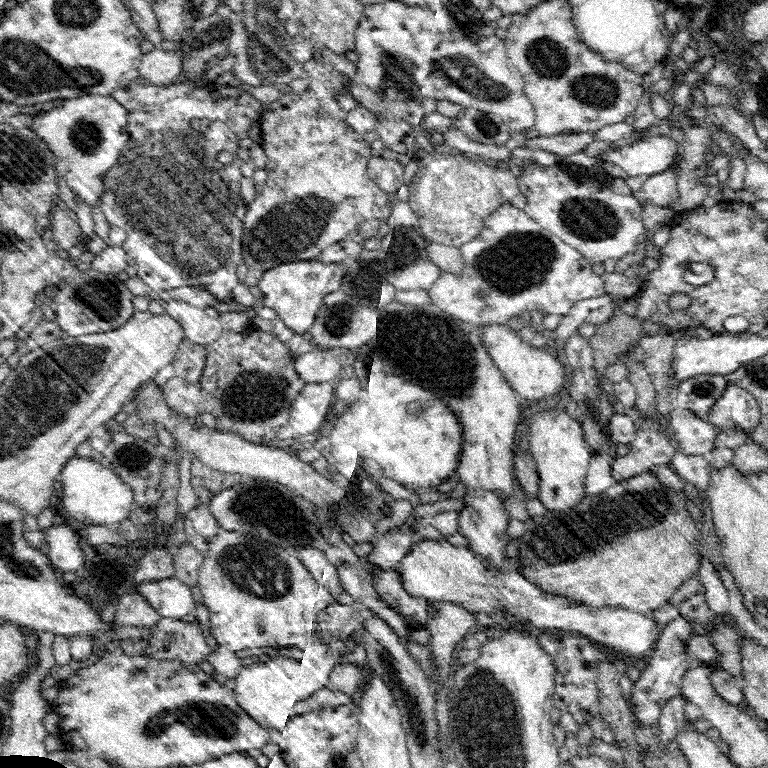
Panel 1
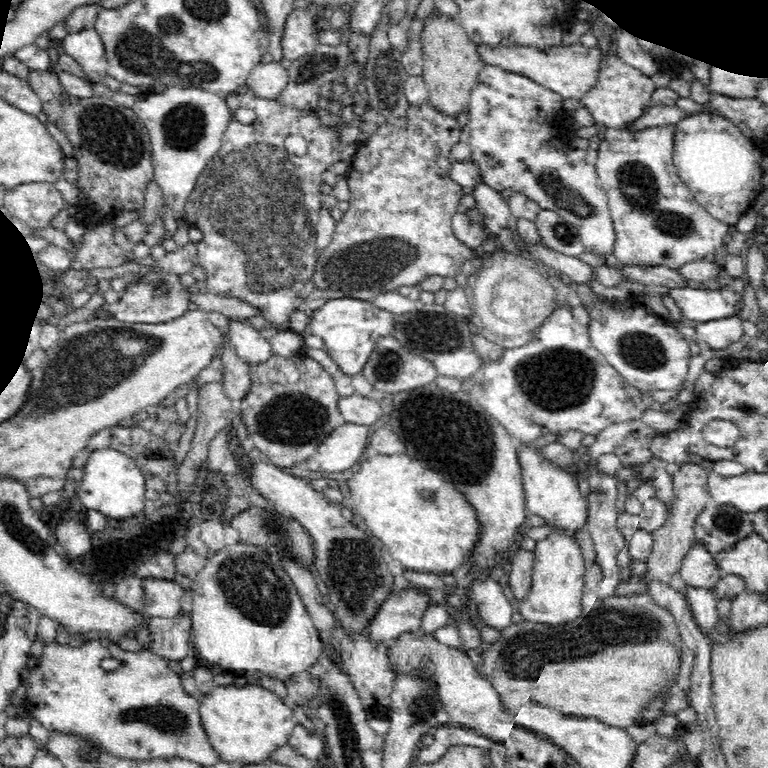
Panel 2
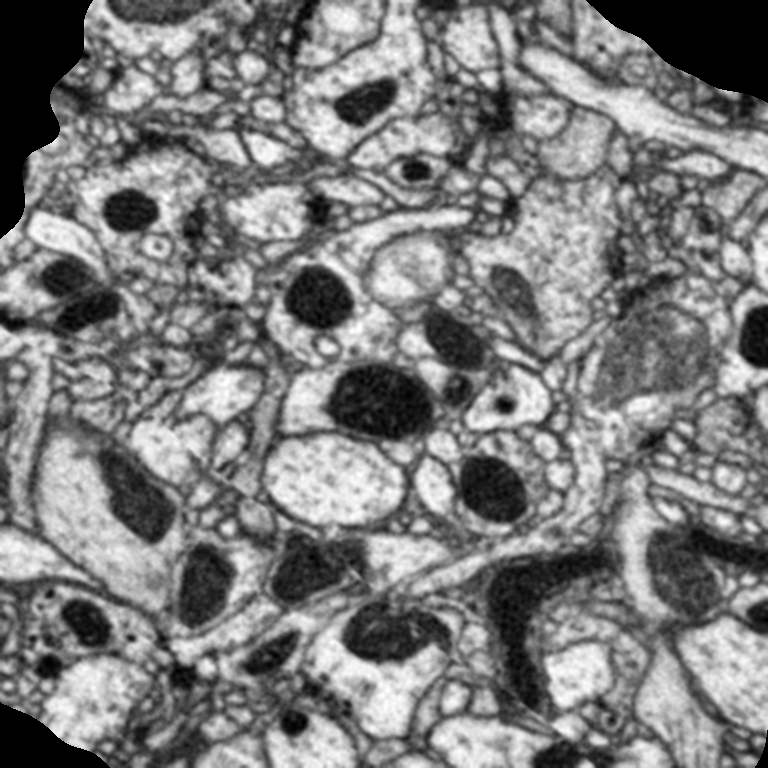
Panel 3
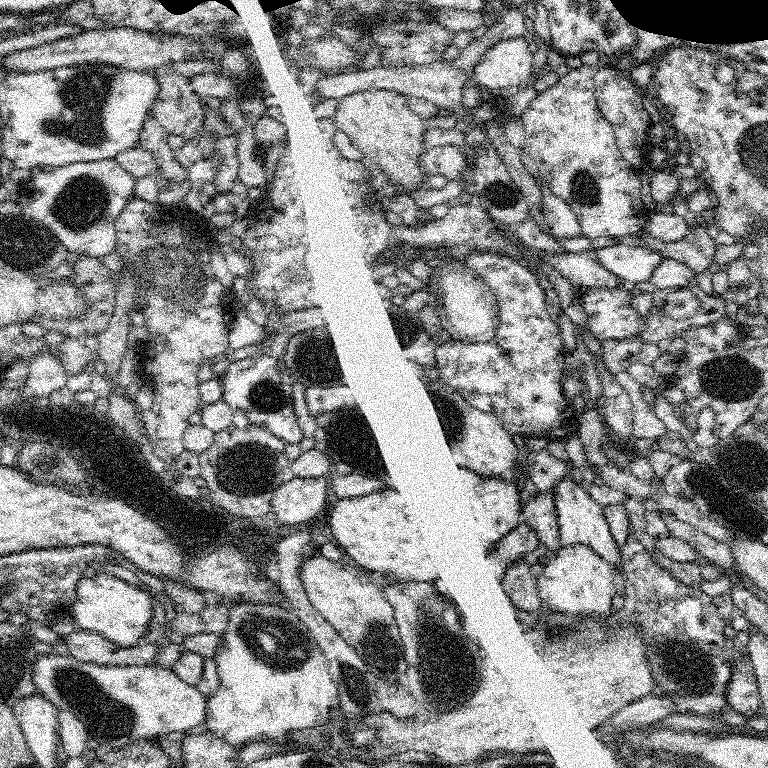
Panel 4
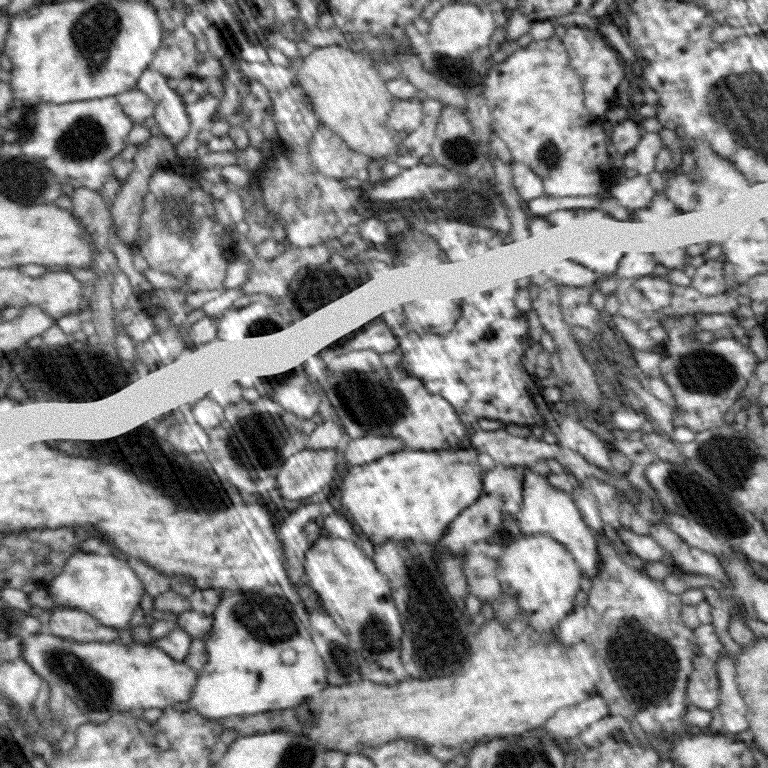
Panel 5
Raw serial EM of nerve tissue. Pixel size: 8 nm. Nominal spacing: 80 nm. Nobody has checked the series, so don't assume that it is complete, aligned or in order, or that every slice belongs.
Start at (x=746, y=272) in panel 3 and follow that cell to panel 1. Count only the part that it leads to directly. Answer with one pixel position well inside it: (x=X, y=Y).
(x=162, y=67)

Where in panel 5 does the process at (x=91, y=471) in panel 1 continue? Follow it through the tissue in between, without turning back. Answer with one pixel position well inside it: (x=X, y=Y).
(x=105, y=586)

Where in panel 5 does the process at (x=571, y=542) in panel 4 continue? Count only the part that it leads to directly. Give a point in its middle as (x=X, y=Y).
(x=547, y=510)

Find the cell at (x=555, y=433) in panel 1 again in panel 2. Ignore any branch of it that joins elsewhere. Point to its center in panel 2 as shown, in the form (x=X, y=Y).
(x=556, y=592)

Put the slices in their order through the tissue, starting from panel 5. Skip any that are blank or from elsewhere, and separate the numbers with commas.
5, 4, 3, 2, 1

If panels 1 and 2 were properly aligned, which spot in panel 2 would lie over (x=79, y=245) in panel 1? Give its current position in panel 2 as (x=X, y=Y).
(x=152, y=234)

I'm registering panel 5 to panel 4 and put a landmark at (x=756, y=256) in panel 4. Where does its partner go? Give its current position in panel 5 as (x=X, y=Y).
(x=728, y=244)

